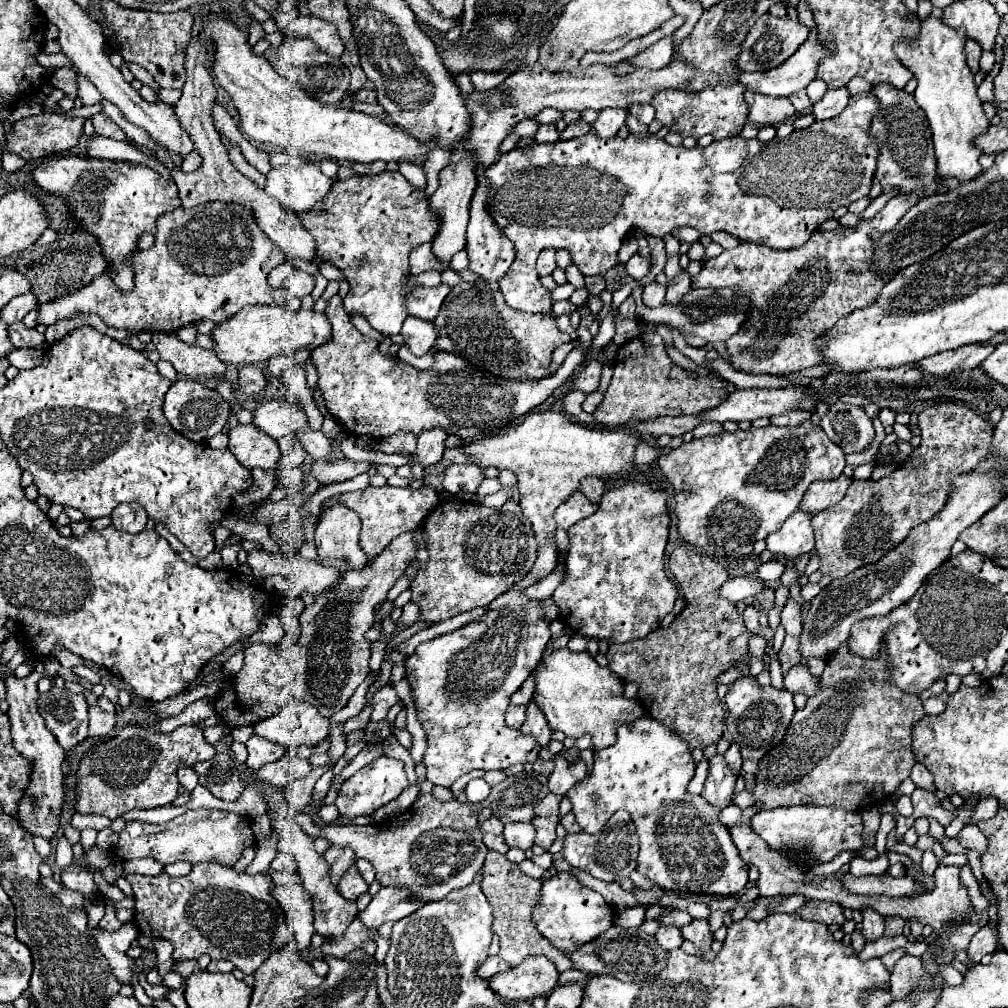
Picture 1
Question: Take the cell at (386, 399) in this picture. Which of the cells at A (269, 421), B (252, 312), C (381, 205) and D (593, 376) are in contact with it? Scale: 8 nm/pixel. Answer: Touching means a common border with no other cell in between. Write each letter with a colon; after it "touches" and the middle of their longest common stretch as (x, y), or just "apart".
A: apart
B: touches (329, 335)
C: touches (344, 308)
D: touches (576, 368)

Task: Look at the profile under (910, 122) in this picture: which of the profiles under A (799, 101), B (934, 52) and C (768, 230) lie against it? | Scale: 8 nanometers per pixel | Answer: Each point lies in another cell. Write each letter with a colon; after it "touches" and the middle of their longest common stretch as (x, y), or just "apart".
A: apart
B: touches (930, 131)
C: touches (870, 132)

